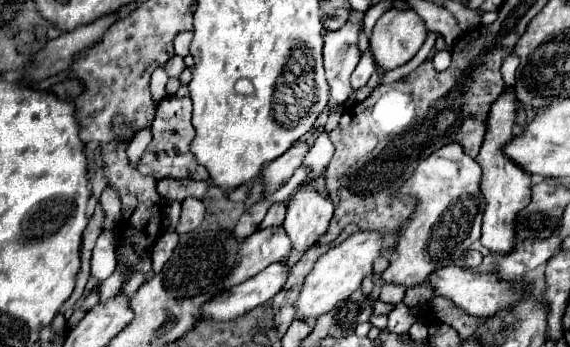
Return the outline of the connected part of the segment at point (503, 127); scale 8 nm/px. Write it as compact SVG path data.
M510 88L510 90L504 90L504 94L500 94L492 102L484 142L476 156L476 162L482 168L480 190L486 198L480 242L490 252L498 252L498 254L500 252L506 254L512 250L512 246L514 246L514 218L516 218L518 210L522 210L522 206L526 206L530 202L530 184L532 184L530 174L502 152L504 146L510 144L510 140L514 140L512 128L516 124L516 118L518 118L518 98L516 98L514 88Z

